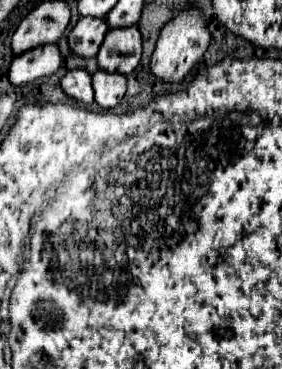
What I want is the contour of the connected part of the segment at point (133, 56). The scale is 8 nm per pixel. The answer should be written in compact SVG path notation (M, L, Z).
M134 24L134 26L128 26L128 28L112 28L106 34L96 58L98 58L98 68L106 68L108 72L130 74L138 66L140 56L142 56L142 36L140 36L140 30L138 30L138 24Z

